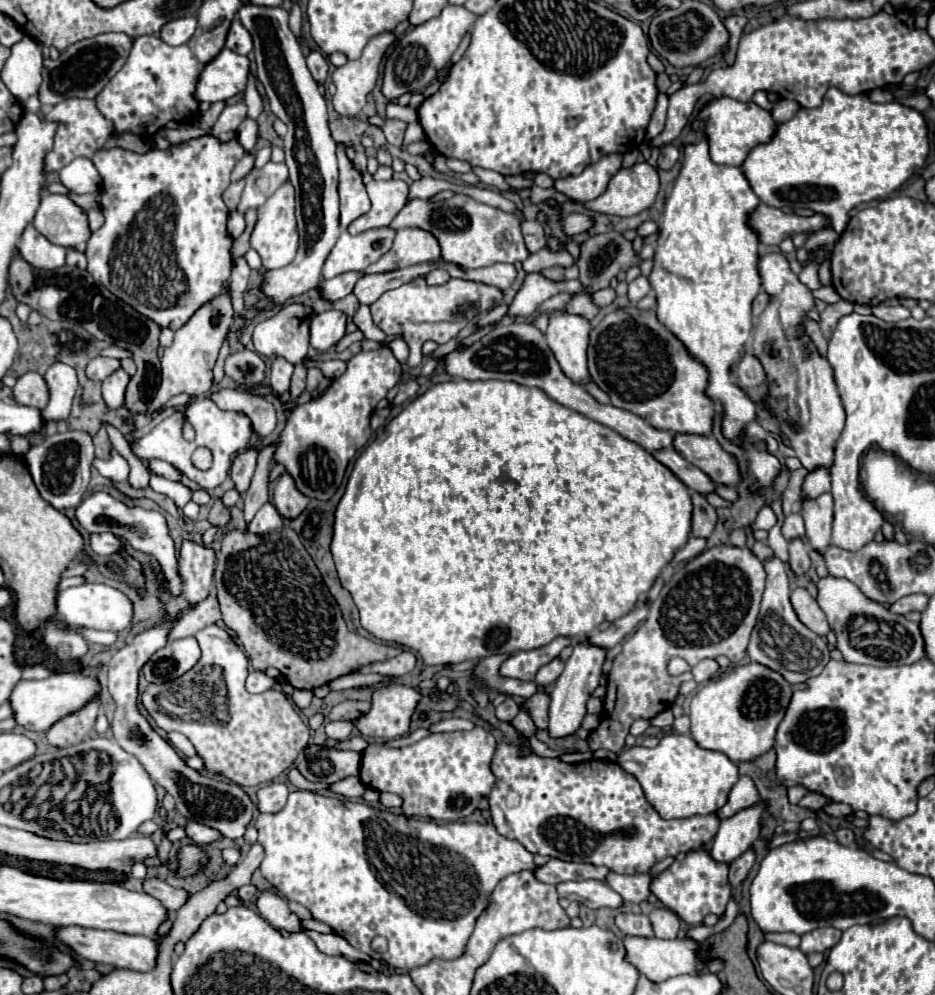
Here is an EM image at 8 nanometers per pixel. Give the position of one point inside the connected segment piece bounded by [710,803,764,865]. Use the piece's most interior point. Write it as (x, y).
(735, 836)

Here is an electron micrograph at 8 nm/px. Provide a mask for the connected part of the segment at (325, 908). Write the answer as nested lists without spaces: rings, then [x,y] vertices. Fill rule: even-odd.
[[[292,791],[288,797],[288,803],[282,811],[272,813],[272,815],[260,815],[256,819],[256,829],[258,829],[258,841],[264,847],[264,861],[260,863],[260,871],[264,875],[264,879],[268,879],[272,883],[272,887],[276,889],[276,893],[288,901],[298,901],[300,905],[304,905],[314,919],[326,923],[332,927],[334,933],[342,935],[352,947],[376,957],[376,959],[384,959],[388,965],[402,969],[402,971],[410,971],[414,967],[426,965],[430,959],[434,957],[442,957],[442,959],[456,959],[464,953],[466,941],[472,935],[474,923],[478,919],[478,915],[486,909],[488,905],[488,897],[494,891],[494,887],[498,885],[500,879],[504,879],[510,873],[518,873],[518,871],[526,871],[526,869],[534,869],[534,855],[530,851],[524,849],[524,845],[520,845],[518,841],[506,839],[502,837],[494,825],[482,825],[482,823],[464,823],[464,821],[456,821],[456,823],[436,823],[436,821],[420,821],[420,819],[412,819],[412,817],[404,817],[404,815],[394,815],[390,811],[380,811],[374,809],[366,803],[352,803],[352,801],[344,801],[344,799],[336,799],[336,797],[322,797],[318,793],[312,791]],[[382,935],[388,939],[388,951],[386,953],[376,953],[370,947],[370,941]]]

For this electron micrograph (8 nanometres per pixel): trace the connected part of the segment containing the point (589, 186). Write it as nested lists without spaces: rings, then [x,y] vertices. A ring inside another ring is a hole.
[[[606,155],[594,165],[588,165],[580,175],[570,175],[564,179],[554,181],[554,189],[564,193],[572,201],[592,201],[596,199],[608,185],[610,177],[620,169],[622,155]]]

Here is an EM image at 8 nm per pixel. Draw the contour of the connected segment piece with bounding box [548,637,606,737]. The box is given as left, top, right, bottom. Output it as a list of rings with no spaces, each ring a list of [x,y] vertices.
[[[586,637],[580,639],[574,645],[574,653],[566,661],[562,675],[558,677],[558,681],[556,681],[556,685],[552,687],[552,693],[550,693],[550,725],[548,725],[548,731],[550,731],[552,737],[572,735],[580,727],[580,723],[586,715],[586,701],[590,699],[590,693],[598,687],[598,681],[602,677],[604,659],[606,659],[606,649],[588,643]]]

